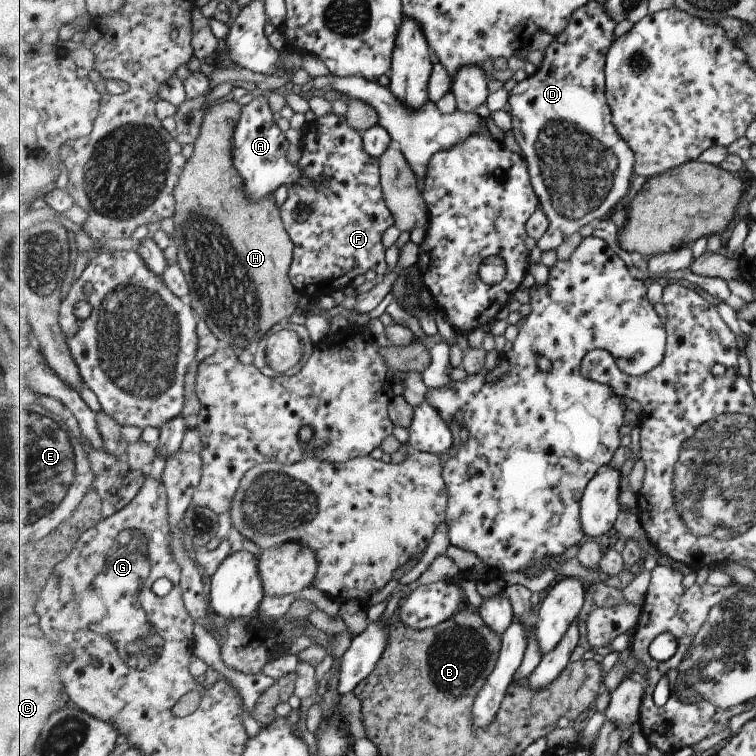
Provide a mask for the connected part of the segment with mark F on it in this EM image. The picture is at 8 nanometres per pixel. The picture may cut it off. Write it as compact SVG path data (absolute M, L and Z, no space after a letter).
M327 113L320 117L315 118L310 123L307 123L302 130L302 136L300 140L301 158L298 160L298 167L302 170L303 176L300 176L301 180L296 182L288 189L288 195L286 200L281 206L281 214L284 220L285 228L288 230L293 242L295 244L294 259L289 271L289 278L296 286L296 289L302 296L306 296L311 299L323 298L323 296L331 296L335 290L345 290L347 286L355 285L365 272L374 270L379 275L385 275L387 272L387 260L385 260L385 246L383 246L383 236L387 232L387 228L395 226L396 220L394 214L390 211L388 204L384 197L384 190L381 182L380 173L380 158L372 157L364 147L364 135L360 130L357 130L349 121L346 115Z

